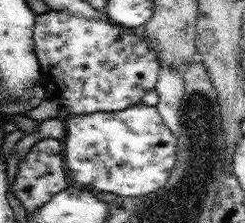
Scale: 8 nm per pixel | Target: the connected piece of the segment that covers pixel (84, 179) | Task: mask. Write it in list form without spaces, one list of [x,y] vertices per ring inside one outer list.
[[[141,102],[123,111],[96,111],[83,115],[68,113],[65,131],[67,136],[63,148],[69,180],[79,187],[89,185],[92,191],[105,191],[128,198],[147,195],[166,184],[170,171],[176,164],[178,139],[164,125],[157,106]]]

